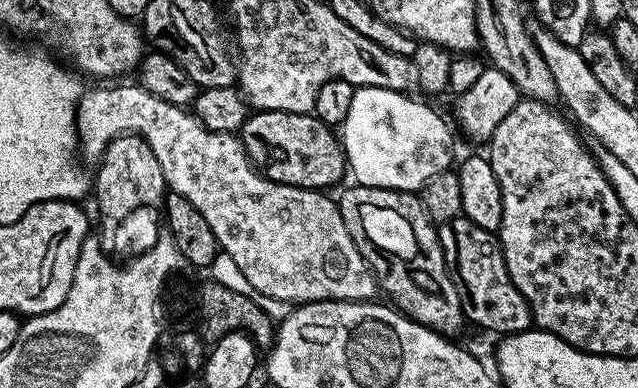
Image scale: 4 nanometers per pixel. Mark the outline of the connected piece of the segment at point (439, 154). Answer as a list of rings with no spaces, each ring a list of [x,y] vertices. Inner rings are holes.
[[[357,87],[350,113],[342,124],[342,146],[346,167],[362,187],[388,187],[391,191],[419,192],[430,177],[447,171],[452,164],[452,131],[448,123],[428,103],[419,103],[411,94],[392,91],[389,87]]]

